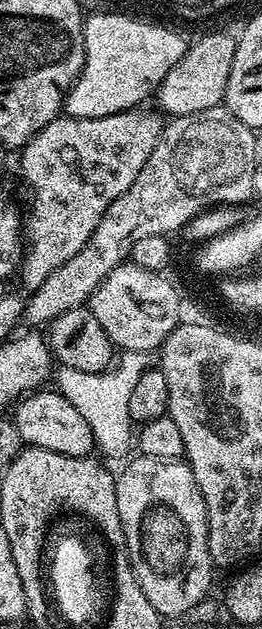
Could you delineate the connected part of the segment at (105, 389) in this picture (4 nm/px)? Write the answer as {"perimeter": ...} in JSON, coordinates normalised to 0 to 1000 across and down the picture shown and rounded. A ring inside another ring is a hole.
{"perimeter":[[[469,558],[424,583],[374,595],[263,583],[240,583],[218,591],[214,612],[229,626],[340,671],[370,715],[412,727],[466,733],[508,722],[519,682],[492,660],[500,625],[542,593],[569,588],[584,577],[584,566],[561,558]]]}

